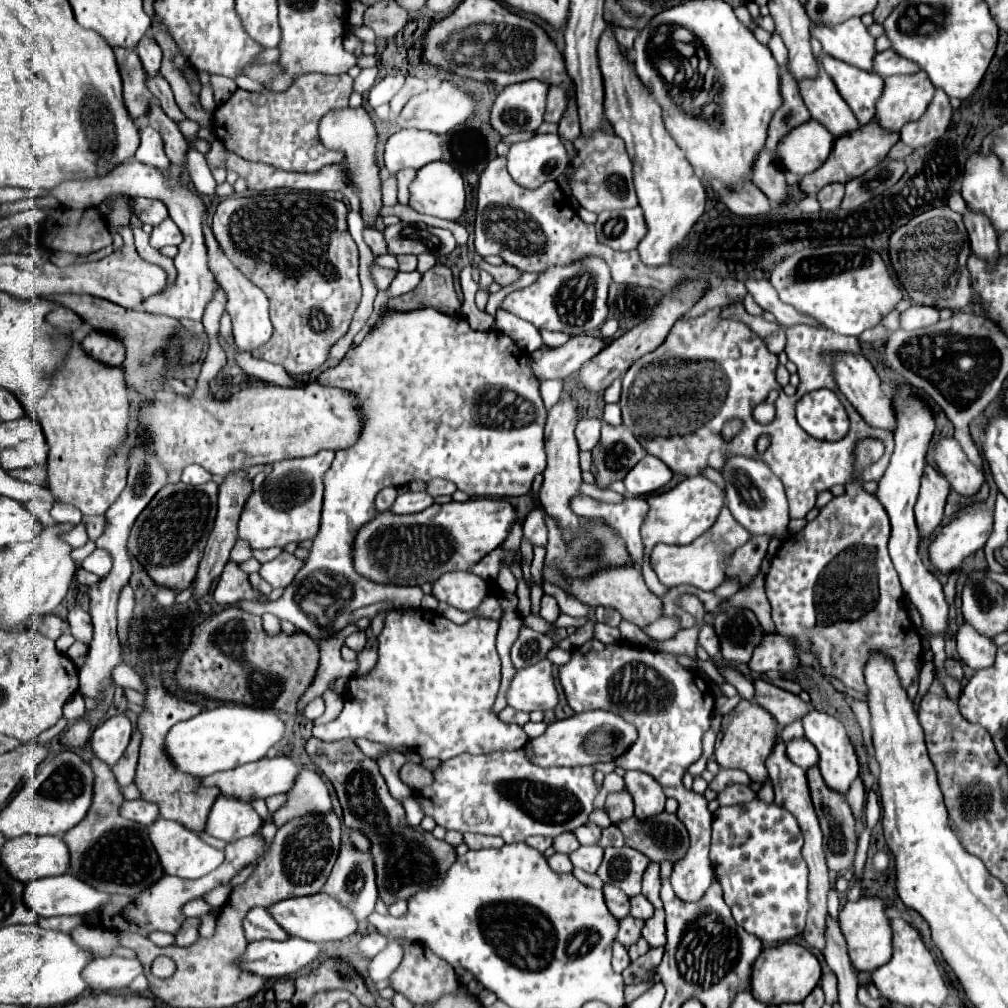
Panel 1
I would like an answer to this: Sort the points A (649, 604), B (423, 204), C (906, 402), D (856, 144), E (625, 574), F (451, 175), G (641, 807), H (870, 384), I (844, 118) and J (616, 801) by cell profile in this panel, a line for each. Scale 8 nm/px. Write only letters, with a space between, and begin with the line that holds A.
A E
B F
C
D
G
H
I
J

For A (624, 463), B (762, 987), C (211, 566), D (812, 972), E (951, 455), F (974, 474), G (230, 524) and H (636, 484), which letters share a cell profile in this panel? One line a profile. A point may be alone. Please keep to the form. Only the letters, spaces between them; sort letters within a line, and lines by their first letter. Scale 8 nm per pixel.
A
B D
C G
E F
H

